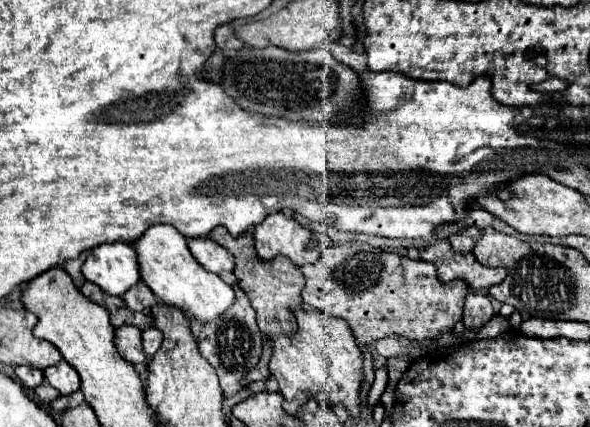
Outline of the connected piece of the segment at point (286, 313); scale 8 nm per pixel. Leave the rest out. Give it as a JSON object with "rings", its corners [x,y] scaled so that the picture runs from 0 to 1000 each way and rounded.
{"rings":[[[366,532],[356,546],[356,560],[363,560],[366,569],[373,569],[376,578],[383,578],[397,602],[400,602],[400,663],[403,672],[420,691],[431,728],[437,733],[437,766],[444,780],[444,841],[441,850],[417,878],[420,892],[451,892],[458,883],[458,864],[454,864],[454,845],[461,836],[464,822],[464,785],[485,785],[495,789],[502,785],[502,747],[498,747],[498,728],[512,724],[512,672],[515,672],[515,644],[512,635],[492,616],[492,607],[485,602],[468,602],[461,611],[437,611],[434,593],[431,593],[431,560],[424,546],[414,546],[407,555],[393,555],[380,532]]]}

